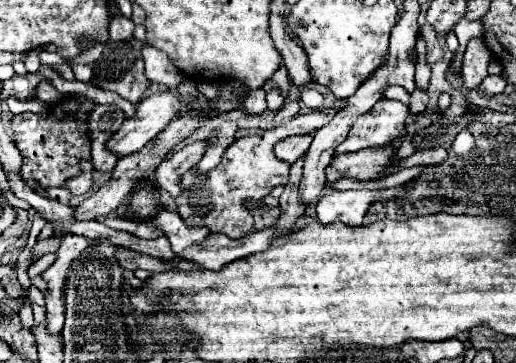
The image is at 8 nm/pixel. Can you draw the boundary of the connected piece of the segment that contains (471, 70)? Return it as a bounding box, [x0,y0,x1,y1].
[462,39,492,89]

